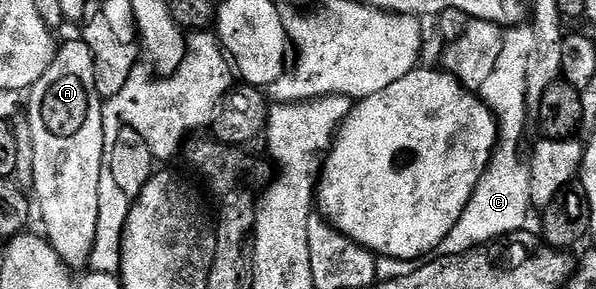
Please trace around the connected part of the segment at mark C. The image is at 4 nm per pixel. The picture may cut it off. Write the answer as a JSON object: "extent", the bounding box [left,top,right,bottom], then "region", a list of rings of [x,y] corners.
{"extent":[442,22,537,256],"region":[[[522,22],[504,31],[501,58],[497,58],[493,74],[489,74],[481,89],[481,99],[491,107],[499,123],[499,140],[495,144],[489,166],[485,174],[481,174],[461,218],[443,239],[442,255],[459,256],[481,244],[518,233],[524,227],[519,221],[519,190],[531,190],[531,165],[525,148],[523,152],[523,139],[527,136],[529,109],[526,82],[529,78],[529,58],[533,58],[533,46],[537,46],[537,38],[530,23]]]}

